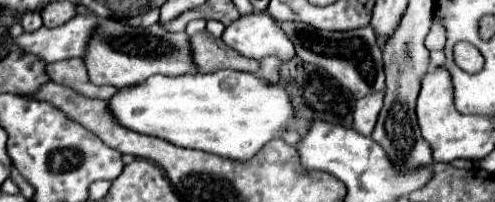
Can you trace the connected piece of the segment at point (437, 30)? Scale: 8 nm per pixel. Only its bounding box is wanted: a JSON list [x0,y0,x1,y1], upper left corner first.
[425,17,446,50]

